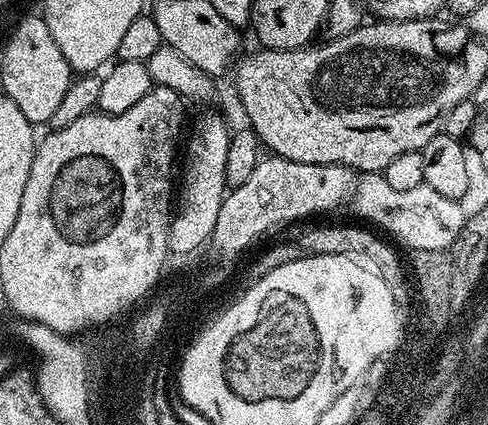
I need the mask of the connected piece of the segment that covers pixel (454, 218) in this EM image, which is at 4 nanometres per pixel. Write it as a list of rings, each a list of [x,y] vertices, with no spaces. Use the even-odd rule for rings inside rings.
[[[362,173],[357,178],[352,198],[355,211],[367,217],[371,226],[377,227],[383,234],[391,233],[395,238],[390,237],[399,246],[407,245],[410,251],[420,252],[449,250],[461,234],[468,216],[467,210],[462,210],[462,204],[461,200],[453,201],[440,195],[440,191],[432,191],[432,187],[424,183],[408,191],[395,191],[382,173]]]

